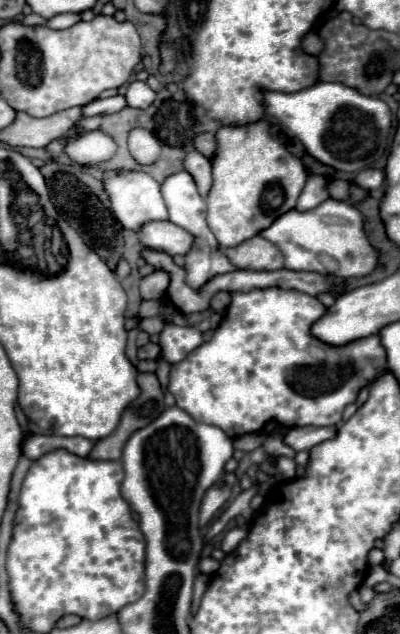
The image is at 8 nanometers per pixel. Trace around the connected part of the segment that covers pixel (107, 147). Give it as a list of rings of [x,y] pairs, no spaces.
[[[101,130],[87,132],[79,138],[69,140],[65,152],[79,164],[95,164],[109,160],[117,150],[117,144],[113,142],[111,136],[103,134]]]

